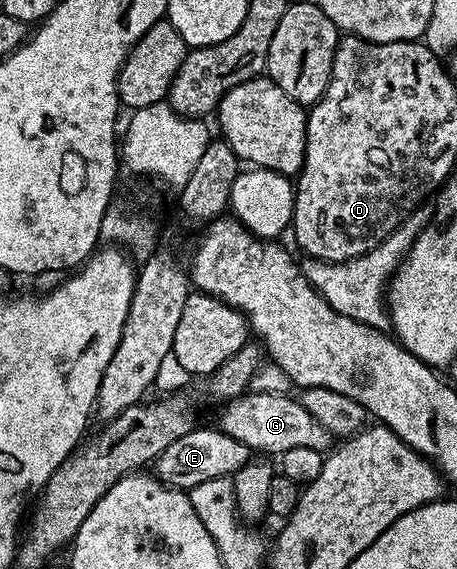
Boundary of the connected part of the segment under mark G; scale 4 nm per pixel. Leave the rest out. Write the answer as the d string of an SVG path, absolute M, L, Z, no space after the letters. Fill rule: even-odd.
M248 391L246 394L238 396L236 400L226 401L222 407L222 431L237 438L256 453L291 452L294 448L308 448L311 452L323 454L332 447L333 438L325 430L325 426L321 426L321 422L317 422L317 418L313 418L313 414L309 414L299 404L298 399L292 398L290 395L277 396Z

